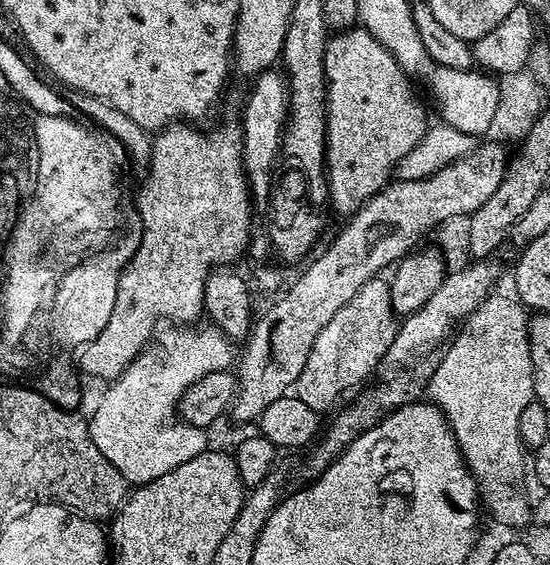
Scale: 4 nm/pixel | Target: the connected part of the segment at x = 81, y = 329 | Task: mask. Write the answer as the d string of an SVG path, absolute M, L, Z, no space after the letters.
M137 206L131 211L126 211L122 221L126 221L126 235L122 235L116 245L112 245L106 253L94 257L86 265L84 259L77 264L71 264L68 269L68 277L62 283L62 289L58 289L56 309L54 309L54 333L58 333L58 341L75 343L80 349L92 342L98 334L108 325L108 317L112 317L112 305L116 305L116 289L118 278L122 270L129 263L130 258L136 253L142 236L142 215Z

